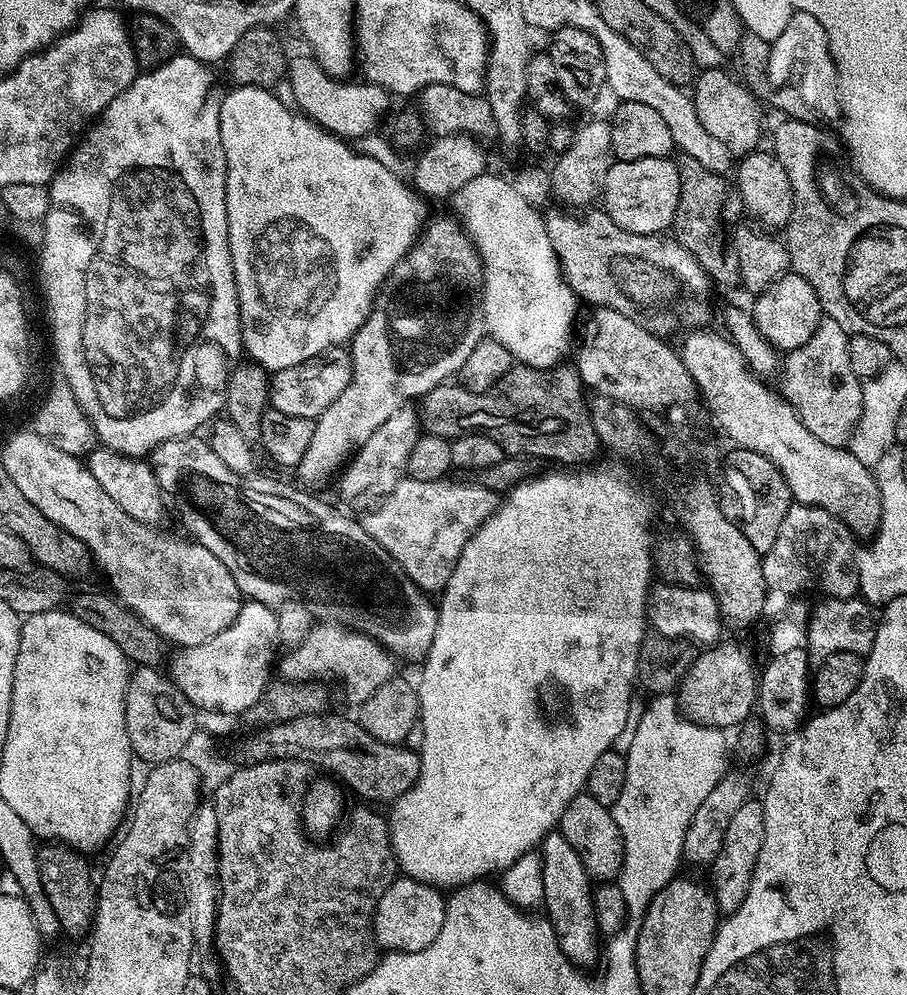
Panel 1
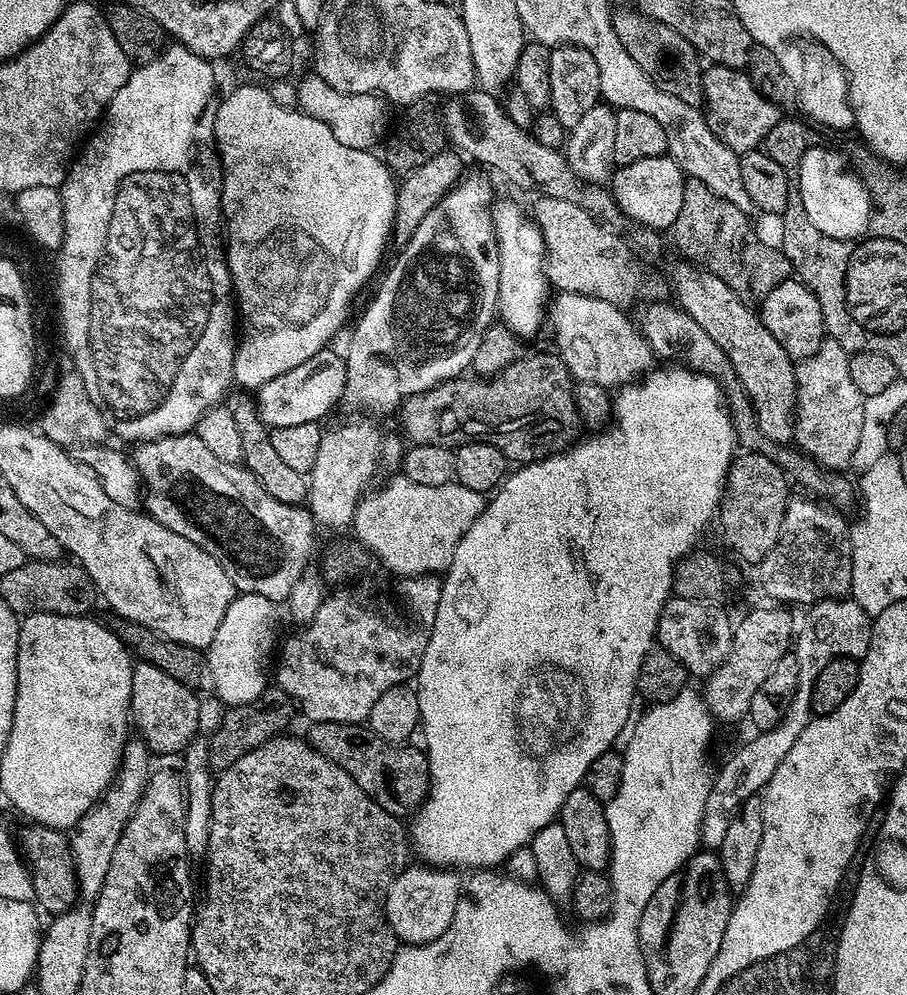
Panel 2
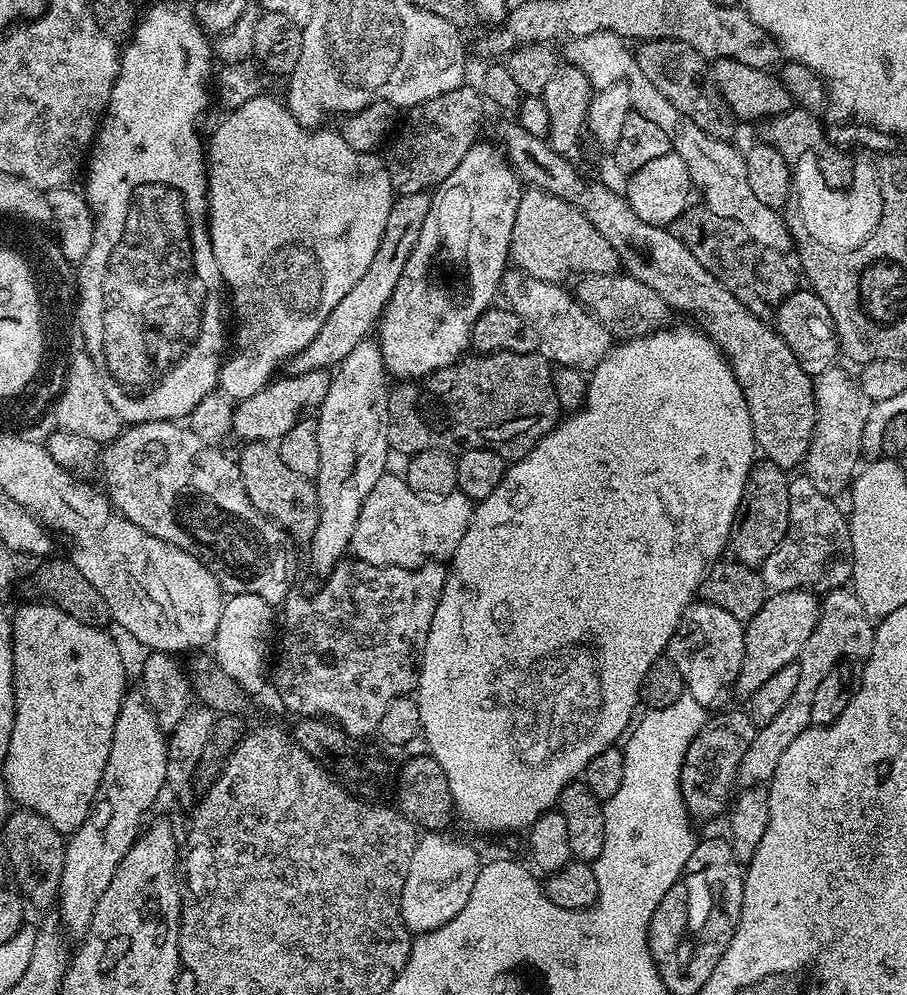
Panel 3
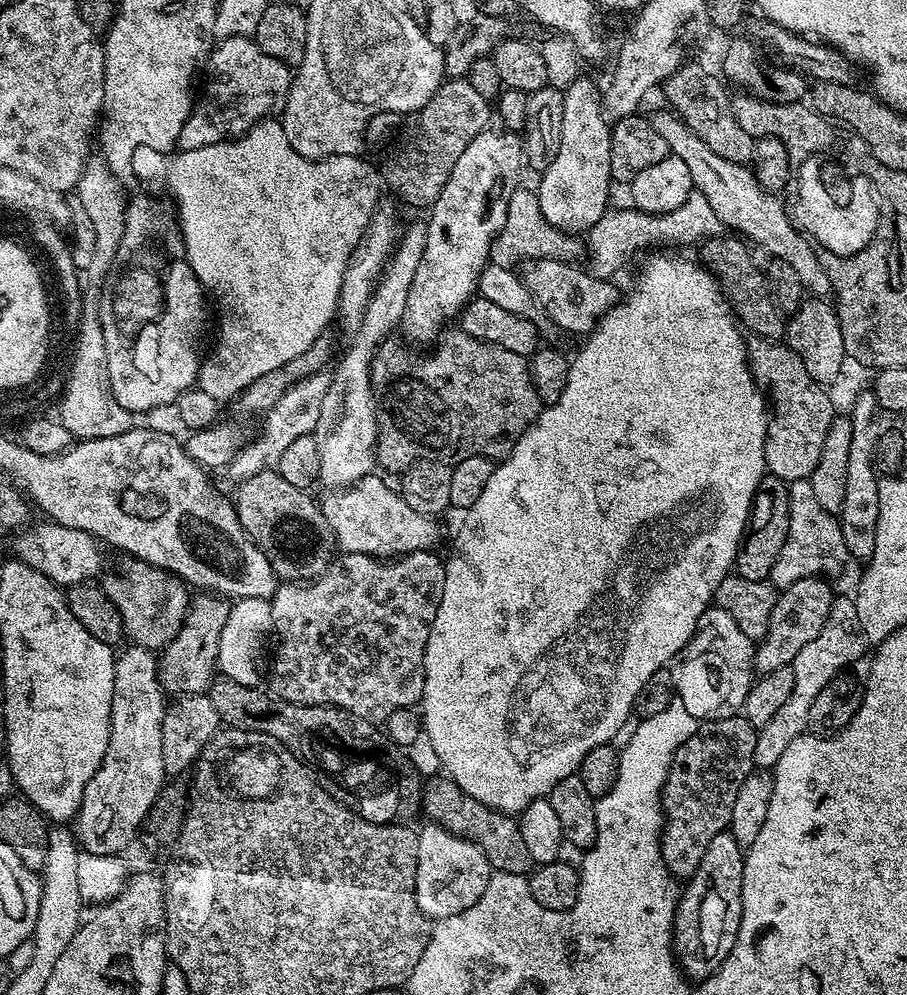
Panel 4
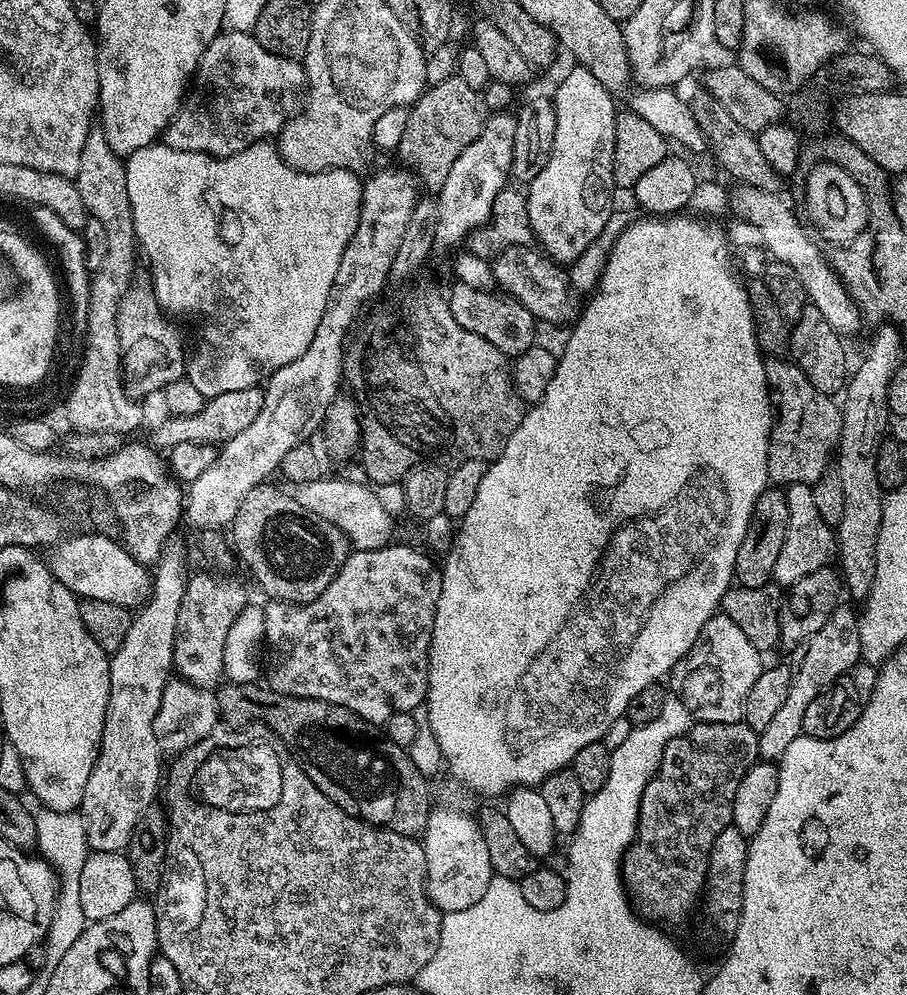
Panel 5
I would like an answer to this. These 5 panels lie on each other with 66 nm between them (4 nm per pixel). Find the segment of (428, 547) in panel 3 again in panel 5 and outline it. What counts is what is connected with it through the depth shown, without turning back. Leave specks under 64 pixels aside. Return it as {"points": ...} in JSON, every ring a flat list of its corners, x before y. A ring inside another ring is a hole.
{"points":[[328,479,302,482,291,489,292,496,303,511,318,514,318,518,326,518,326,522,334,522,334,526,346,534,349,545,356,550,382,548,393,539,392,516,388,513,387,506,371,492,373,489,367,483,364,485,356,480]]}

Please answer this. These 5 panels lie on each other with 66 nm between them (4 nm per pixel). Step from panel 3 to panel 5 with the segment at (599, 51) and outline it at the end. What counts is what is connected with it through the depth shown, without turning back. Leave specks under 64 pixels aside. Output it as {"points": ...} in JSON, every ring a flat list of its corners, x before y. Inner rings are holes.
{"points":[[743,185,741,196,733,195,730,200,731,211,736,211,741,216,741,221,758,228,761,234,761,242,765,249,768,248,768,256,773,260,782,262,798,274,802,286,806,286,806,294,811,307,822,310,822,314,830,326,841,338,849,338,862,325,860,308,853,302,852,296,846,290,840,275,832,268,825,249,819,248,812,241,812,236,800,225,798,217,792,213,792,208,782,200,779,193,758,190,756,187]]}

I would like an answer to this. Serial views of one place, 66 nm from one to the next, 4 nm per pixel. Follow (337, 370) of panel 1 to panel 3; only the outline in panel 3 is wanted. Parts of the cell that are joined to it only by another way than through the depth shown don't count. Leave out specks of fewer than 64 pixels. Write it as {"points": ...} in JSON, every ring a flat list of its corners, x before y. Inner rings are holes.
{"points":[[312,369,296,375,284,374,281,380,273,379,258,394,244,396,235,405,232,414,231,435,237,436,240,442,262,440,265,442,279,441,301,419,303,408,315,409,322,401,328,389,329,373,325,369]]}

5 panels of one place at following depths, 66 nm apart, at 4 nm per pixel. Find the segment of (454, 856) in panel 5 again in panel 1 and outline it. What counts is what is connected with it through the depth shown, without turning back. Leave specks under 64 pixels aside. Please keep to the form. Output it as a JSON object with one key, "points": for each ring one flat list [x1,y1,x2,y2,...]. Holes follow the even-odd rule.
{"points":[[407,878,394,879,374,904,380,910,377,924,379,941,387,950,422,950,438,936,443,924,445,901,445,897,430,884]]}

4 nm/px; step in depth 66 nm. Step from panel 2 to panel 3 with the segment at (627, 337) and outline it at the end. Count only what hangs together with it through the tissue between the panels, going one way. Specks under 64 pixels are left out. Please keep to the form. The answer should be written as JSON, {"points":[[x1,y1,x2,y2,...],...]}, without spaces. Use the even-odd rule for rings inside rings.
{"points":[[508,270,502,281,502,296,508,299,507,307,540,339,539,347,549,361,566,368,597,368,614,347,609,325,589,312,569,289,567,292,560,287,564,286,550,280,533,280,520,270]]}

